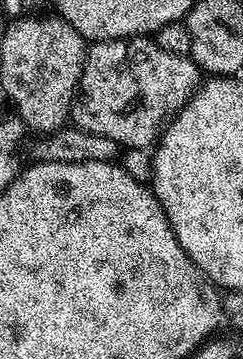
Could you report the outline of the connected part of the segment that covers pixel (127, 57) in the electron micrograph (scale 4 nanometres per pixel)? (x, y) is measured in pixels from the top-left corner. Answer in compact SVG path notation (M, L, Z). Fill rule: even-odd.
M150 36L114 38L110 42L94 42L87 49L78 92L70 107L70 118L77 129L108 136L108 140L116 140L122 148L150 148L161 139L164 127L198 89L200 71L193 58L165 45L157 46L154 40Z

